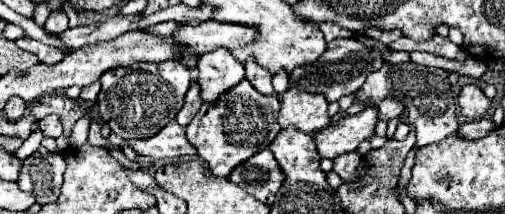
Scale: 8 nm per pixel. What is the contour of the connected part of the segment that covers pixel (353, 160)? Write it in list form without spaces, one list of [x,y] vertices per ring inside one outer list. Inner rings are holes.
[[[357,152],[341,154],[333,160],[333,172],[341,176],[341,180],[353,180],[355,178],[355,168],[361,162],[361,156]]]

